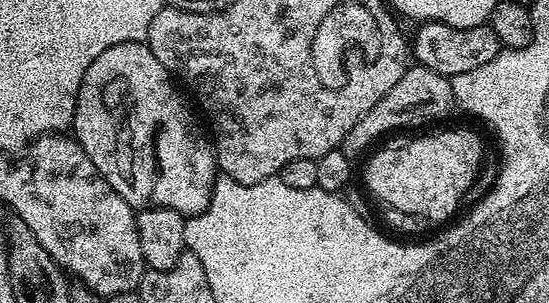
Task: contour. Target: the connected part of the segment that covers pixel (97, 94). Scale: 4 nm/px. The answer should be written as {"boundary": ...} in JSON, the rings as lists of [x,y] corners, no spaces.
{"boundary":[[[131,41],[110,47],[106,51],[102,51],[102,55],[98,55],[98,59],[94,59],[94,63],[90,63],[90,67],[82,79],[80,90],[76,96],[76,114],[70,129],[82,147],[82,151],[86,151],[86,155],[90,155],[90,163],[94,163],[94,167],[98,167],[98,171],[104,176],[106,183],[110,183],[110,187],[114,187],[114,191],[118,191],[118,195],[122,195],[122,199],[126,199],[128,205],[133,207],[161,205],[167,209],[191,215],[200,213],[212,202],[212,194],[218,176],[216,150],[213,142],[207,136],[204,138],[202,134],[196,133],[195,127],[192,126],[192,113],[188,110],[187,103],[180,98],[179,91],[172,86],[172,81],[174,82],[173,74],[166,67],[162,67],[162,63],[158,63],[158,59],[154,59],[147,44]]]}

